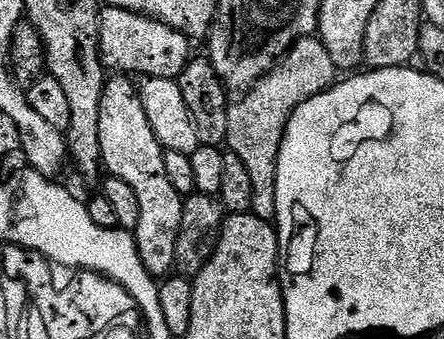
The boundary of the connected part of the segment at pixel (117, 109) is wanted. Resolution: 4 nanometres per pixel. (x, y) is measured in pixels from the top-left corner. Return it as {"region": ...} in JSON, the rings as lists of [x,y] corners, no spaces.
{"region":[[[116,74],[104,85],[102,106],[98,114],[98,138],[102,142],[102,164],[108,176],[122,178],[122,182],[127,182],[134,189],[139,207],[138,226],[134,230],[134,235],[138,254],[142,258],[142,266],[146,266],[151,276],[164,278],[173,271],[176,262],[174,246],[178,242],[184,200],[178,194],[178,190],[170,186],[170,177],[166,175],[166,162],[164,161],[166,150],[158,142],[154,130],[150,130],[150,122],[146,118],[146,112],[142,110],[142,98],[137,85],[131,82],[133,83],[127,75]]]}

